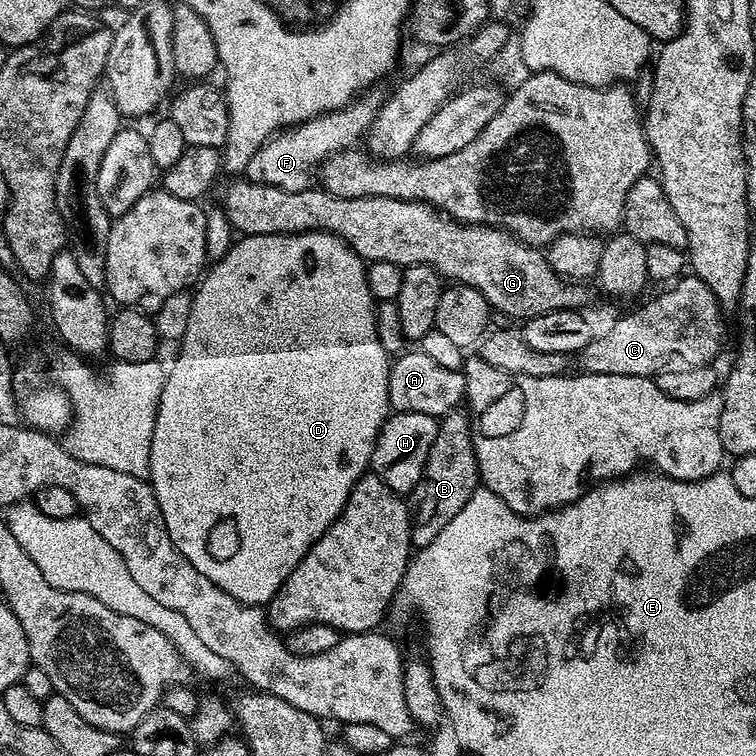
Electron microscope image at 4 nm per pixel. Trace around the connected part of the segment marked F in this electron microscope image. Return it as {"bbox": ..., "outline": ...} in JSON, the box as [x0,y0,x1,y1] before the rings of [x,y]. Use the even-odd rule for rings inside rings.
{"bbox":[243,94,381,190],"outline":[[[361,94],[348,103],[345,108],[325,112],[313,120],[305,120],[302,126],[293,126],[276,133],[254,150],[254,158],[246,166],[243,175],[250,182],[266,186],[278,186],[278,190],[302,190],[313,183],[312,171],[319,169],[325,160],[334,154],[355,149],[356,144],[365,139],[368,127],[374,122],[376,112],[380,109],[381,97]]]}

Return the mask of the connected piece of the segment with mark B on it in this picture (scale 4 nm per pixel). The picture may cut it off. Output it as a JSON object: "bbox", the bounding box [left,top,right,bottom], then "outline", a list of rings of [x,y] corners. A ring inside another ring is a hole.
{"bbox":[410,410,481,550],"outline":[[[457,410],[448,413],[439,421],[440,429],[434,438],[434,446],[430,446],[430,458],[426,458],[426,466],[416,489],[410,494],[410,515],[412,518],[412,547],[419,550],[430,546],[446,525],[470,502],[481,483],[476,448],[472,445],[472,425],[467,415]]]}

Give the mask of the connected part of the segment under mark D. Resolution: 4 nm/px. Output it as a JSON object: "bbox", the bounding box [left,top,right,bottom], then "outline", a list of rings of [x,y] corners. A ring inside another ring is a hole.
{"bbox":[148,232,390,606],"outline":[[[295,232],[289,236],[244,236],[237,239],[231,250],[203,273],[202,279],[195,285],[191,297],[192,305],[190,306],[190,319],[186,321],[186,334],[178,341],[180,353],[177,354],[176,361],[167,369],[166,386],[162,386],[162,398],[158,402],[158,418],[154,422],[154,438],[150,442],[148,476],[154,494],[158,498],[158,506],[162,510],[166,530],[170,534],[170,542],[174,542],[174,546],[183,554],[186,562],[190,562],[190,566],[194,566],[194,570],[198,570],[198,574],[206,574],[206,578],[210,578],[210,582],[214,582],[214,586],[218,586],[222,590],[226,590],[226,594],[238,598],[238,602],[267,606],[274,598],[274,594],[278,594],[282,582],[286,582],[286,578],[290,578],[290,574],[296,569],[298,562],[302,562],[304,555],[312,549],[314,542],[318,542],[318,538],[322,538],[322,534],[326,534],[326,530],[335,522],[338,514],[342,514],[342,510],[350,498],[350,490],[354,490],[356,483],[369,471],[374,442],[390,415],[388,402],[390,353],[382,346],[382,342],[378,342],[376,333],[377,301],[373,300],[370,294],[365,261],[361,260],[358,253],[349,248],[343,240],[331,236],[329,232]]]}

